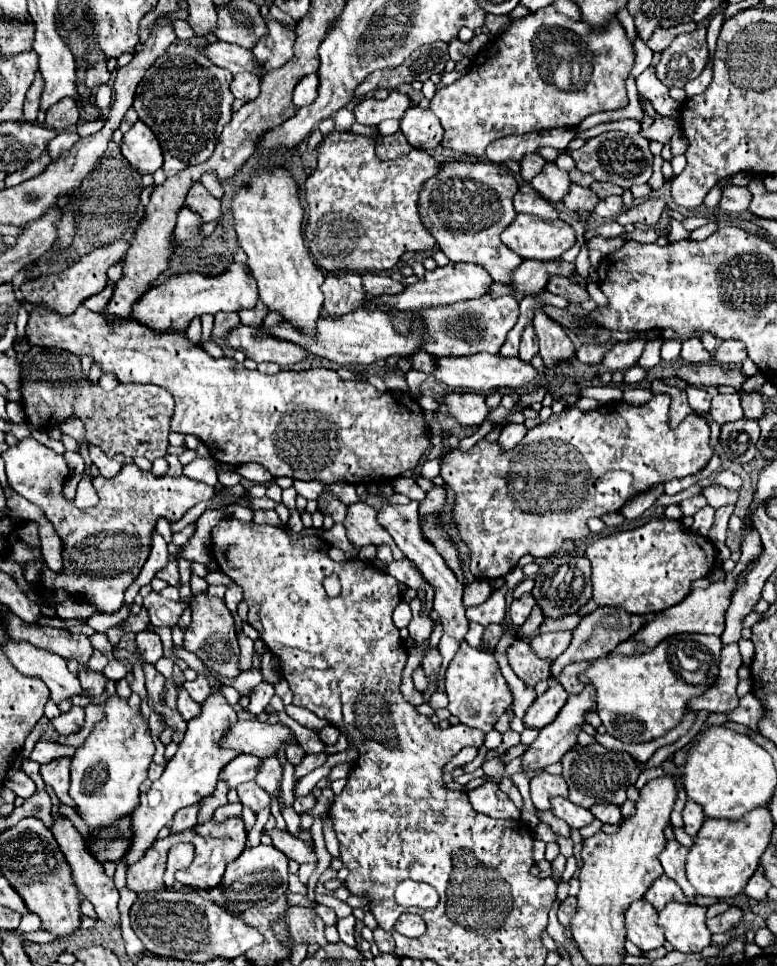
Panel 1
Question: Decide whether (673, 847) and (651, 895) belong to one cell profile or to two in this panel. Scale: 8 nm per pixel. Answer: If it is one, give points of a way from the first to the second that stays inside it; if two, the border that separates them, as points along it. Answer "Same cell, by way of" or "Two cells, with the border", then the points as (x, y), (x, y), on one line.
Two cells, with the border (664, 874), (667, 877), (670, 877), (673, 881), (675, 881), (677, 885), (679, 885), (679, 887), (681, 887), (683, 893), (687, 896), (688, 902)

